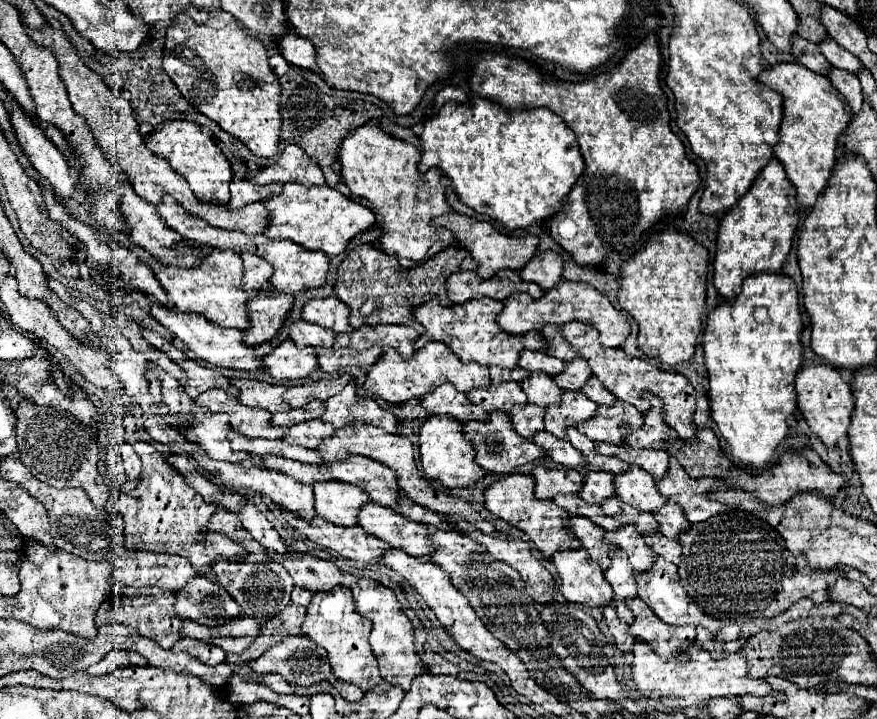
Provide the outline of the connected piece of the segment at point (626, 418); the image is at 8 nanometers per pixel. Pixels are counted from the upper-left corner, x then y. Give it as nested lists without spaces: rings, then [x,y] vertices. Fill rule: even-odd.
[[[615,401],[613,405],[599,405],[597,413],[575,425],[583,435],[587,435],[591,441],[605,441],[605,443],[623,443],[623,433],[621,423],[627,423],[631,429],[637,425],[643,425],[643,417],[637,411],[637,407],[625,403],[625,401]]]

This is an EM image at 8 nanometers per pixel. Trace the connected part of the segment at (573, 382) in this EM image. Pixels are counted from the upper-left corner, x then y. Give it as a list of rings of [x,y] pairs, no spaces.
[[[575,357],[573,361],[565,363],[565,371],[555,375],[553,381],[563,387],[563,389],[571,389],[571,391],[579,391],[583,387],[583,383],[587,381],[587,377],[591,375],[589,365],[583,361],[583,357]]]

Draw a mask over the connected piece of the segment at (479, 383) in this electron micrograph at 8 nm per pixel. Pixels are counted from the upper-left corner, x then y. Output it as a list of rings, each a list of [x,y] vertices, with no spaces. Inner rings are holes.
[[[427,343],[423,349],[417,349],[411,359],[403,359],[395,349],[387,349],[367,371],[367,379],[363,383],[363,391],[381,397],[387,403],[399,405],[409,399],[419,399],[427,389],[435,385],[451,383],[461,393],[467,389],[481,389],[491,385],[489,369],[479,363],[461,363],[459,357],[443,343]]]

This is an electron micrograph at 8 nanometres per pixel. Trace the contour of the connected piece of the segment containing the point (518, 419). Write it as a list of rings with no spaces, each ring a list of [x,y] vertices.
[[[515,405],[515,409],[511,409],[509,413],[509,421],[515,427],[515,431],[525,437],[531,439],[531,435],[535,431],[543,429],[543,415],[545,415],[545,407],[535,407],[535,405]]]

